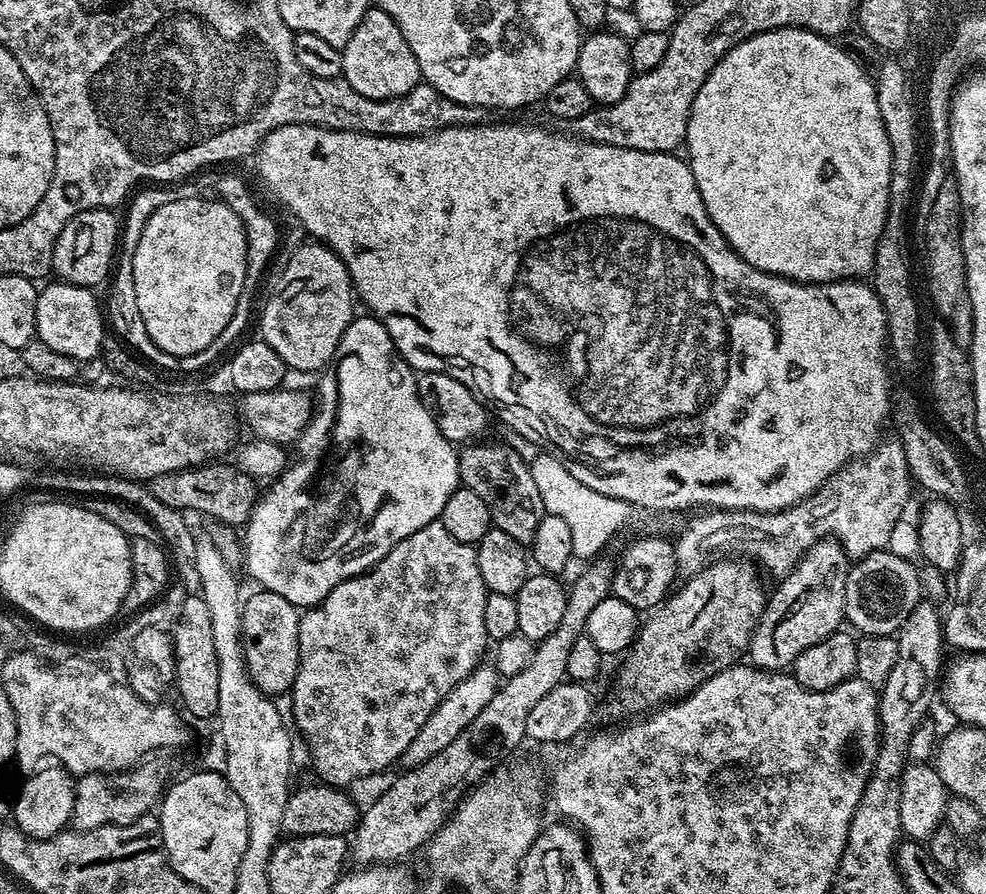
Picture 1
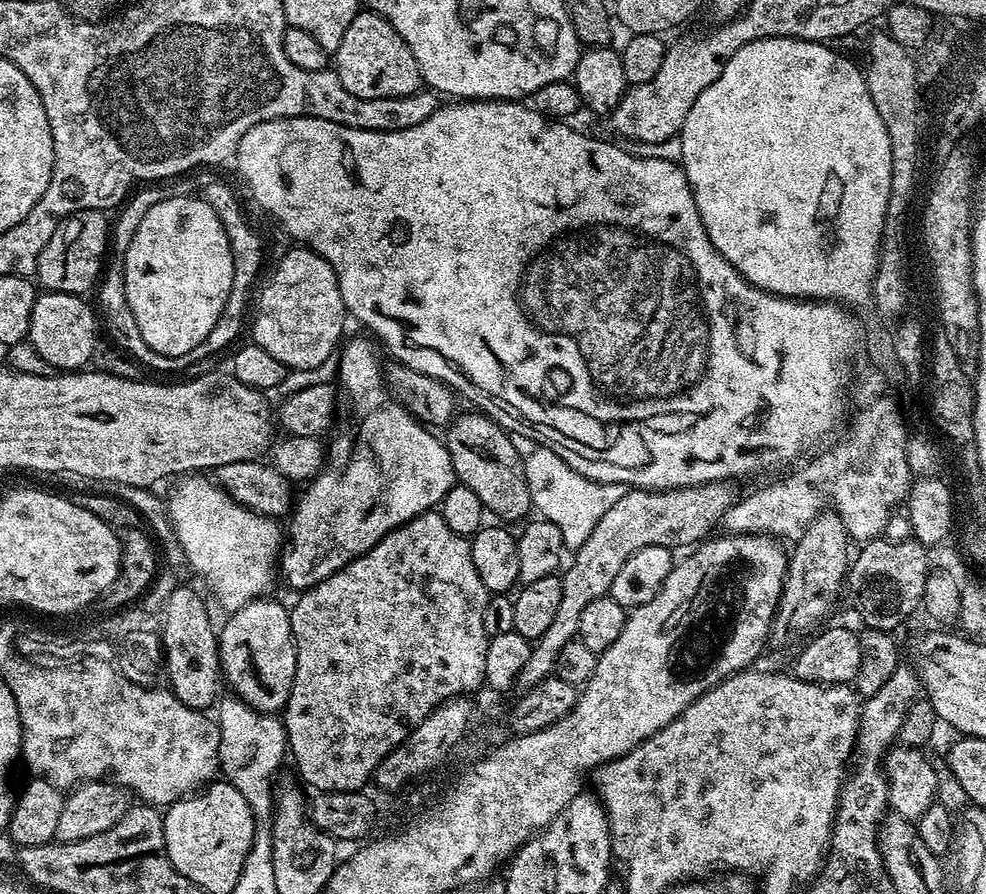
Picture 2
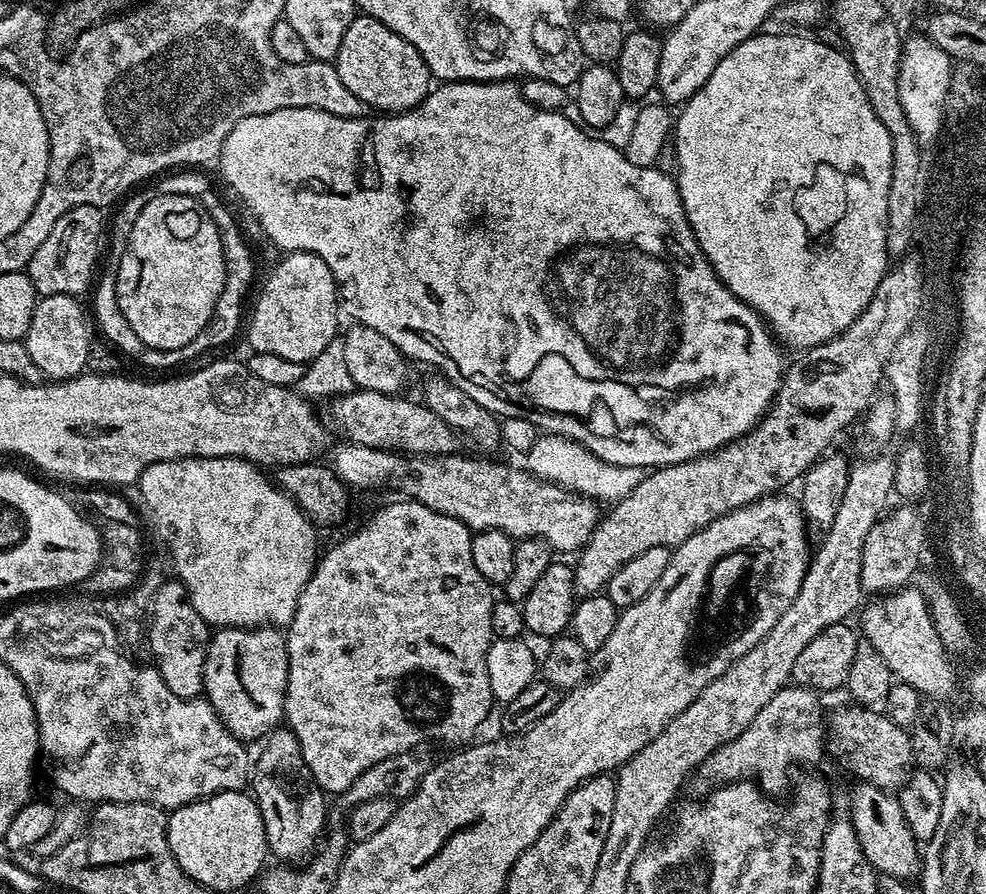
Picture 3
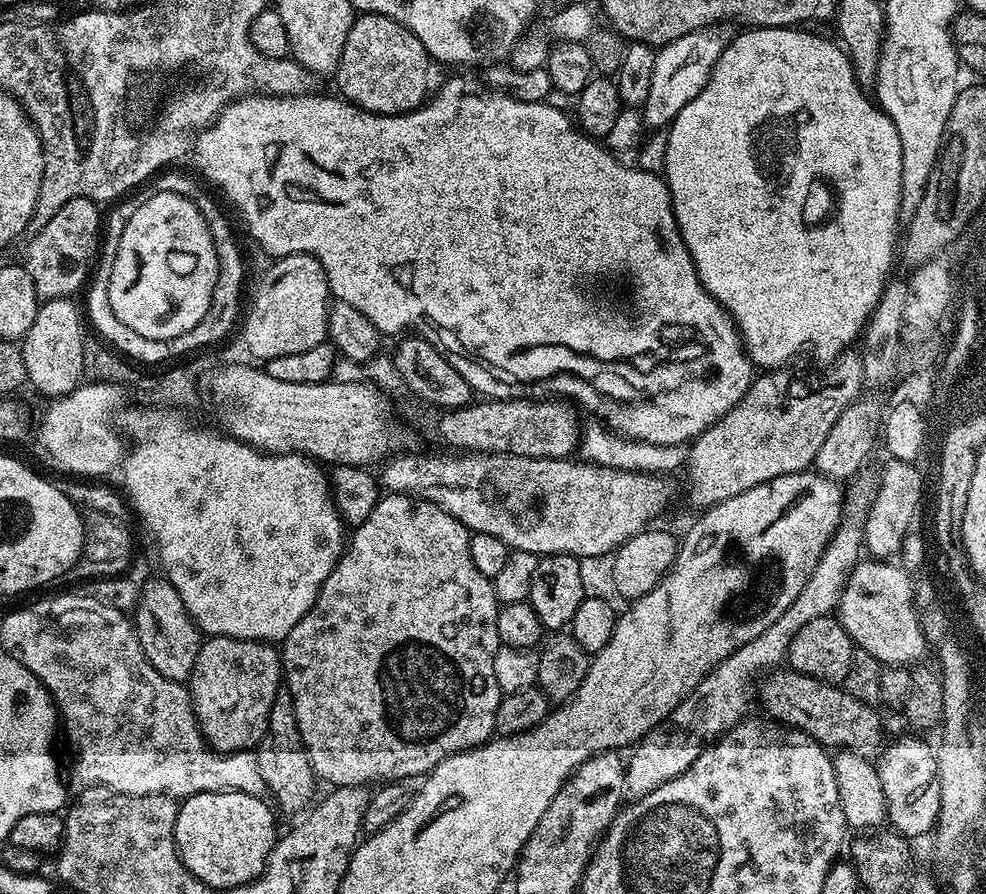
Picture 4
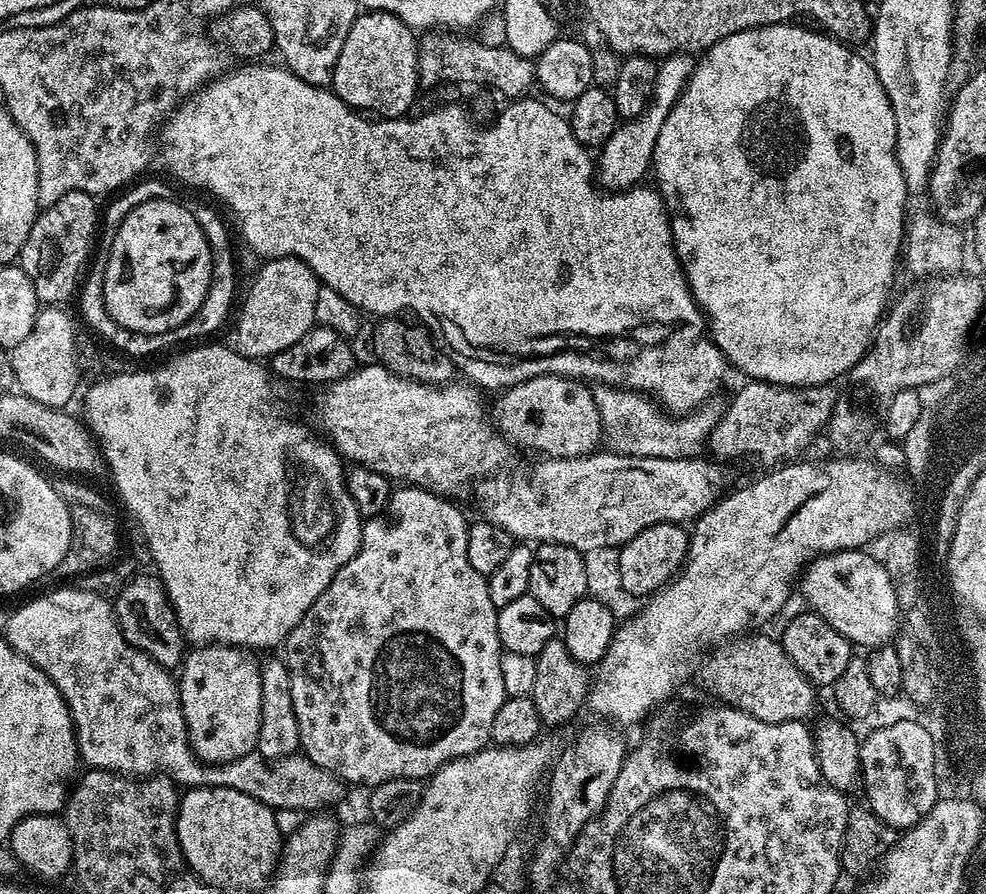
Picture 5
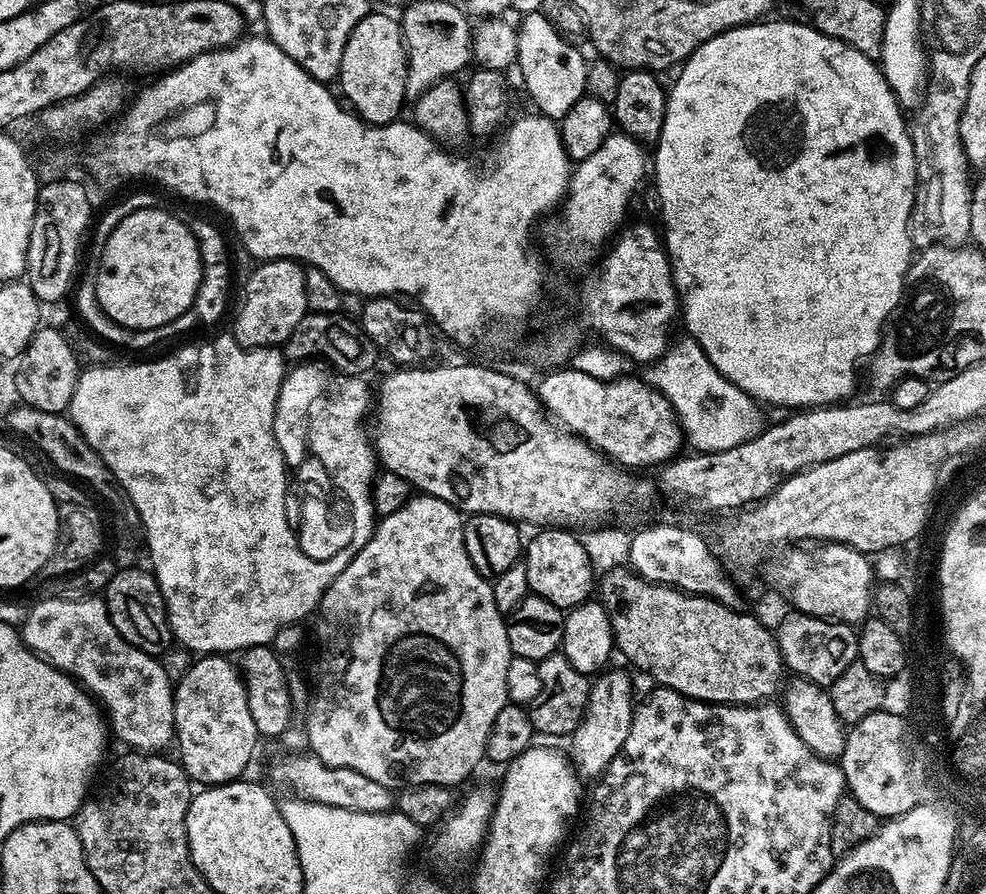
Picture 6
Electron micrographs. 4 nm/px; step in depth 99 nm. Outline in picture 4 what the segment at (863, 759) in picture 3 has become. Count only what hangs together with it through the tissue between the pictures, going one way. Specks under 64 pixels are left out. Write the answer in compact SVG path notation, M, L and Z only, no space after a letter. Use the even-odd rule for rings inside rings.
M769 671L758 684L760 700L774 719L781 720L789 729L805 732L828 750L847 750L867 758L875 757L881 751L886 737L873 705L858 702L858 698L835 683L816 680L801 672L780 671Z

